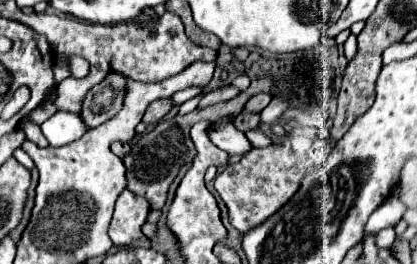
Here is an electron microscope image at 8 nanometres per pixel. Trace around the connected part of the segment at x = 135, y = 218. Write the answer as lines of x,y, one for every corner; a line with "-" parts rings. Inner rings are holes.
123,190
117,198
115,214
109,226
109,238
113,240
113,246
123,248
145,238
143,226
149,212
149,202
145,202
145,198
133,194
131,190

